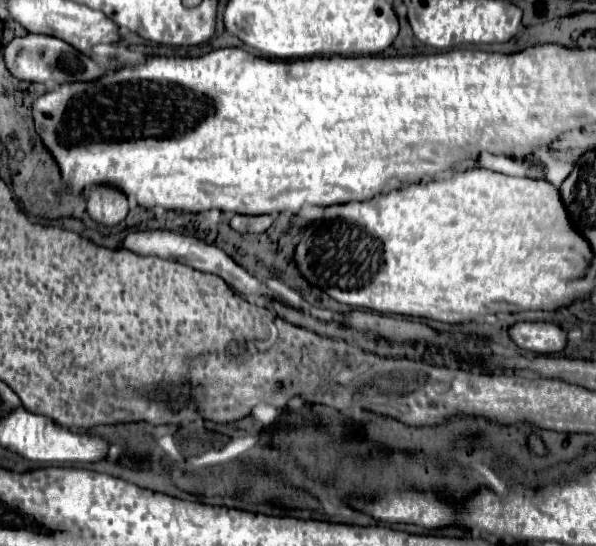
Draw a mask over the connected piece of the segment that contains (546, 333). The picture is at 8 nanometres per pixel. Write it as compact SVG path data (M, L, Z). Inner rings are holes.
M515 323L509 337L517 347L535 353L557 353L567 341L565 331L553 323Z

